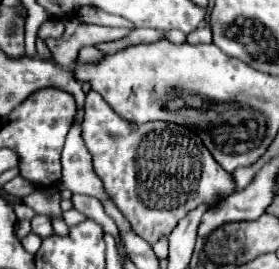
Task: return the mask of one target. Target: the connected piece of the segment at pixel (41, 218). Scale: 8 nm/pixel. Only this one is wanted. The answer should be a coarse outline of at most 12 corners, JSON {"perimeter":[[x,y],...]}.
{"perimeter":[[47,215],[33,217],[35,227],[31,231],[39,237],[49,237],[53,233]]}

